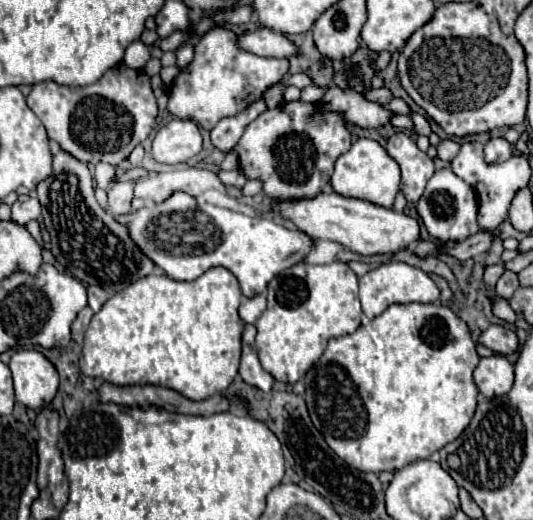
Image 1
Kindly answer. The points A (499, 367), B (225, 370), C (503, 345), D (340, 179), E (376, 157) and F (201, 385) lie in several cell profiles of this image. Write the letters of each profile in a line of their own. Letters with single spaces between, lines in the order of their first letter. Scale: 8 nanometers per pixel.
A
B F
C
D E

